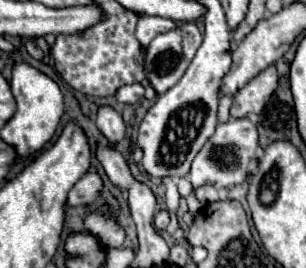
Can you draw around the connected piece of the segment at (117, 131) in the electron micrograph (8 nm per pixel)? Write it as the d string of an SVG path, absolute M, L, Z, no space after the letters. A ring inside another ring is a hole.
M108 104L100 106L98 108L98 116L96 116L96 126L100 128L100 132L108 138L110 144L116 144L124 138L124 132L126 132L126 126L124 126L124 120L122 116Z

